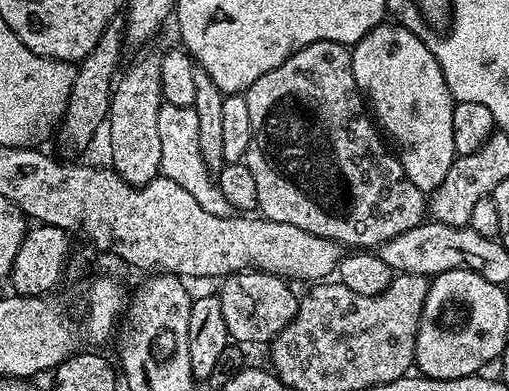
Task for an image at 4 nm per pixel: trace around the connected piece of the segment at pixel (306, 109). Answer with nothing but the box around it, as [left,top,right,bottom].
[244,40,428,250]

